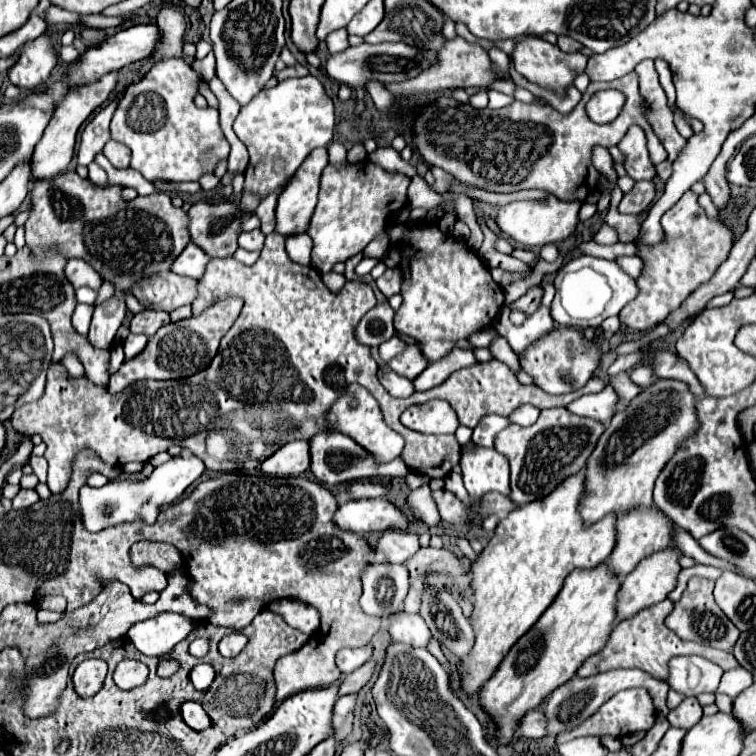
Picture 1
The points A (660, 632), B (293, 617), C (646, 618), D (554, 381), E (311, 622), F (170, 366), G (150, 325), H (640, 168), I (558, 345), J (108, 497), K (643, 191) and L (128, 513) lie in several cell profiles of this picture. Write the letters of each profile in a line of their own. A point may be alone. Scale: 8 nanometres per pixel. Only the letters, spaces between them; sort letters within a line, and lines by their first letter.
A C
B E
D I
F
G
H
J L
K

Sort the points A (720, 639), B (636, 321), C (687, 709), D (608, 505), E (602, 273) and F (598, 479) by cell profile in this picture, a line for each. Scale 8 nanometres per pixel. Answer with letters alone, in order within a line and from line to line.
A
B
C
D F
E

